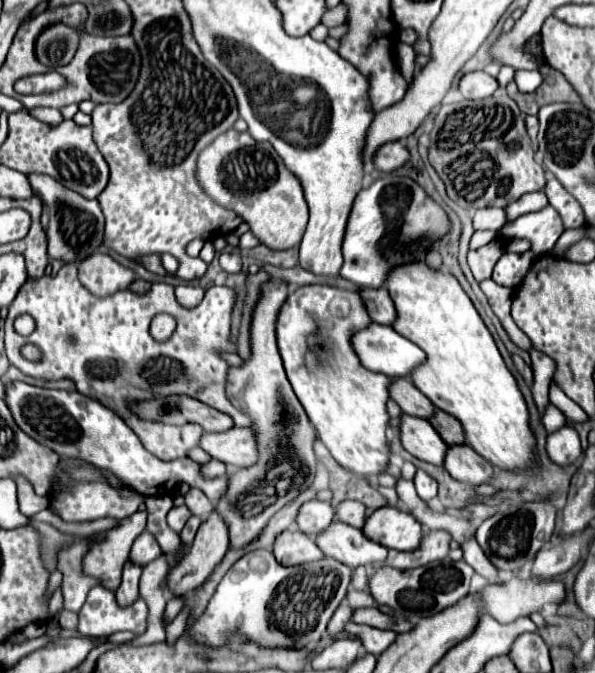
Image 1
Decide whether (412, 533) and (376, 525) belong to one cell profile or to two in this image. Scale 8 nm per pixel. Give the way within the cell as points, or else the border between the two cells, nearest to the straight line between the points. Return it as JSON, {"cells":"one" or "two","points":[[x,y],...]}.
{"cells":"one","points":[[412,531],[382,517]]}

